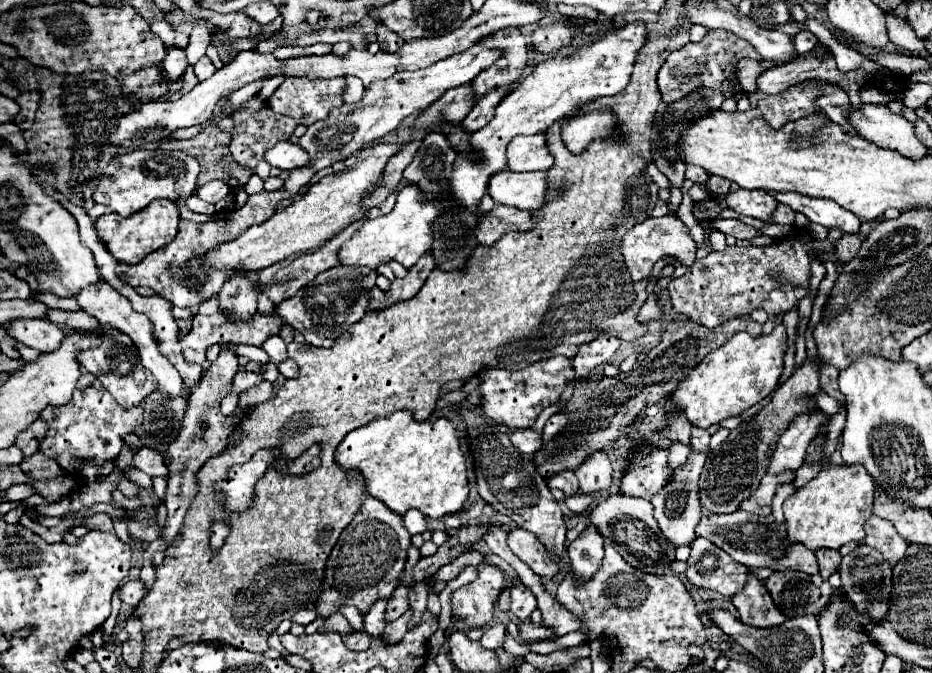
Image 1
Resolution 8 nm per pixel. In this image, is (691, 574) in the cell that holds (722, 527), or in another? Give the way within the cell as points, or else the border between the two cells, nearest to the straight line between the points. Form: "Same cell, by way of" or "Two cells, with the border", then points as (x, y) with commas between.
Two cells, with the border (697, 537), (709, 540), (709, 543), (715, 544), (724, 552), (727, 552), (727, 555), (730, 555), (737, 563), (745, 564), (752, 570)

